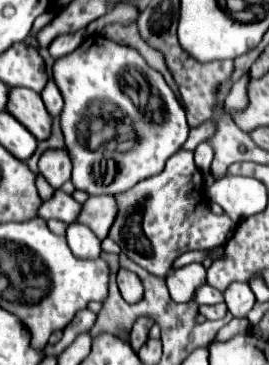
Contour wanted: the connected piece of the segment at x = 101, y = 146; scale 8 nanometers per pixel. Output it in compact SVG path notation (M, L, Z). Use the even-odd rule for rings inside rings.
M89 35L73 53L55 59L53 63L53 81L59 85L59 91L65 99L65 107L61 113L61 131L65 137L65 147L73 161L73 185L87 195L117 195L131 189L135 183L157 175L167 159L183 147L189 135L189 125L185 117L185 109L177 101L171 87L165 83L163 75L147 65L143 55L129 47L119 45L103 35ZM131 77L135 77L139 85L139 93L143 95L147 85L147 109L141 109L129 95L127 87L131 85Z

